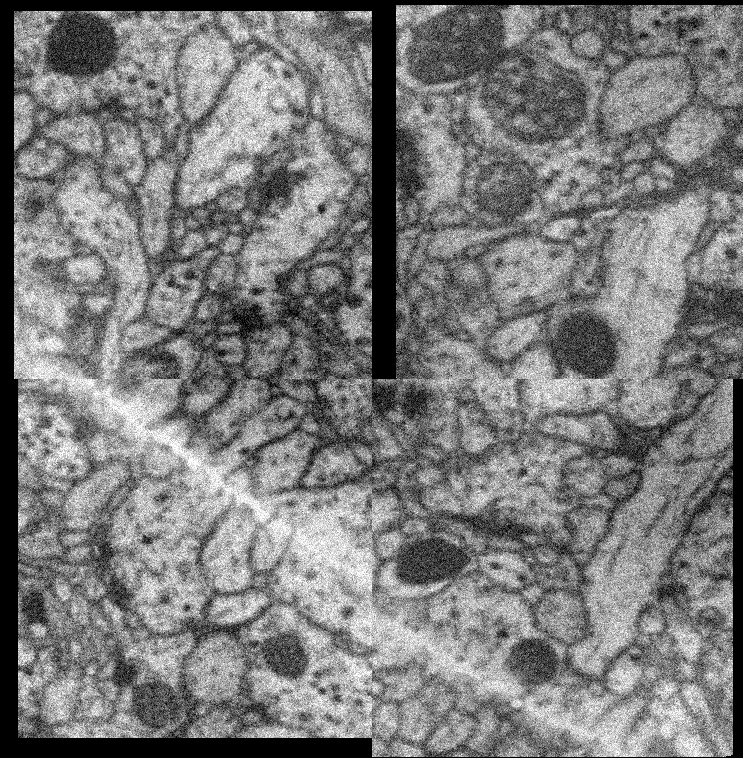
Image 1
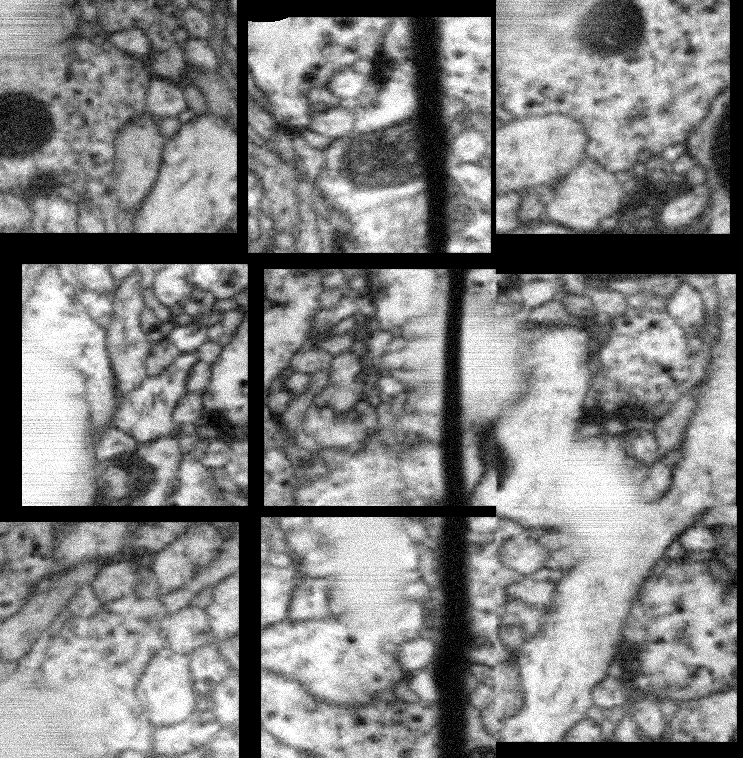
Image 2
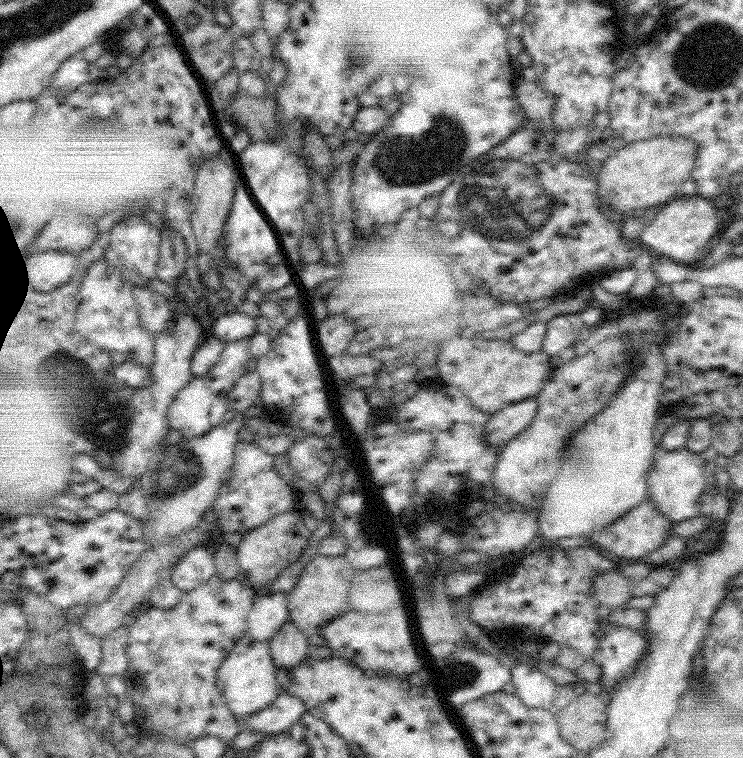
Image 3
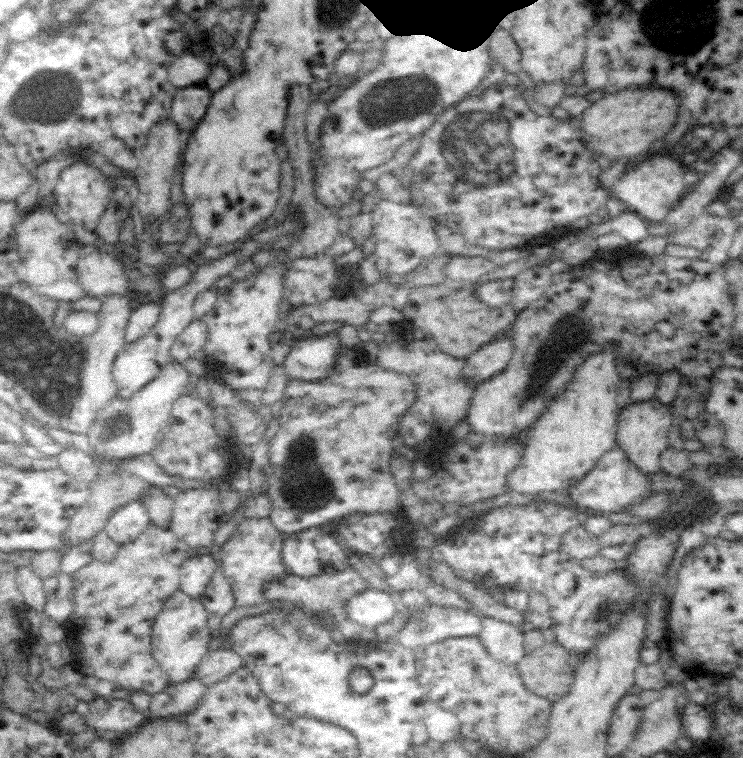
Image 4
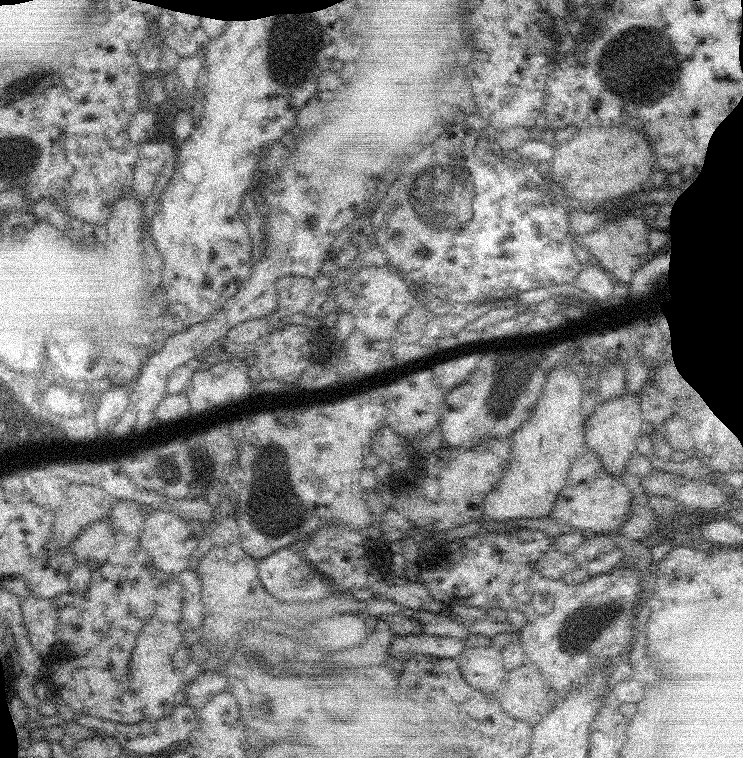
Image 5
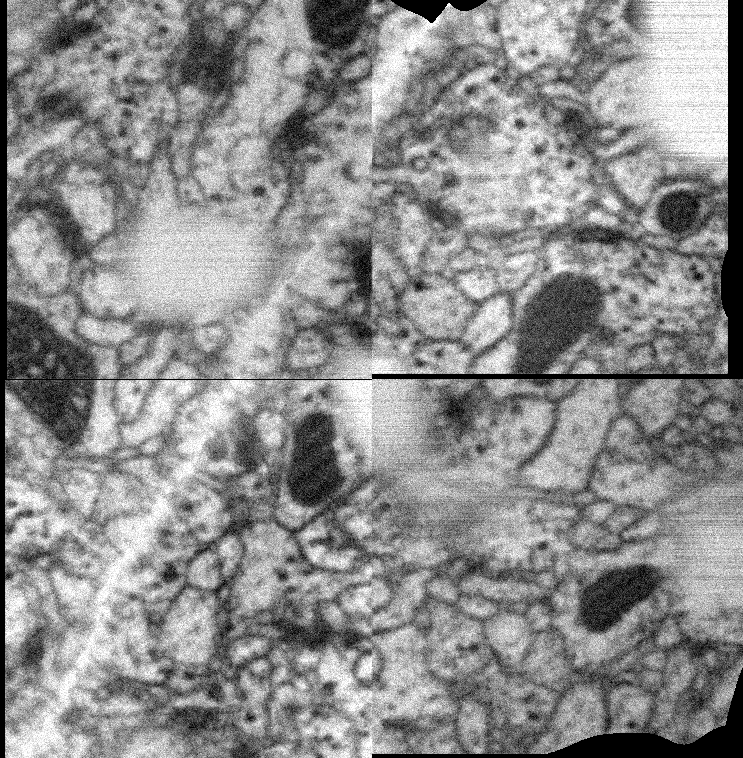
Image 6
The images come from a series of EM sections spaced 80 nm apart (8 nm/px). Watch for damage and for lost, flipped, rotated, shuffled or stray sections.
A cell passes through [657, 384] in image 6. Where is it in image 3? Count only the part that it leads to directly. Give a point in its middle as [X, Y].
[676, 480]

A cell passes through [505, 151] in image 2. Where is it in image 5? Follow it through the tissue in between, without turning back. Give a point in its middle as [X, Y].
[603, 164]

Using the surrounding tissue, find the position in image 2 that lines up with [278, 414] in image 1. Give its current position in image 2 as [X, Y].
[228, 555]

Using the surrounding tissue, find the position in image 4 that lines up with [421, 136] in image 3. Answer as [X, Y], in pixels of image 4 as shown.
[402, 83]

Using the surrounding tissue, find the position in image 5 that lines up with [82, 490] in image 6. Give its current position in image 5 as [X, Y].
[49, 499]

